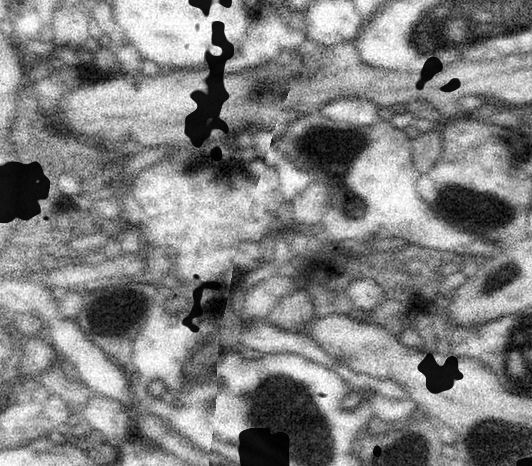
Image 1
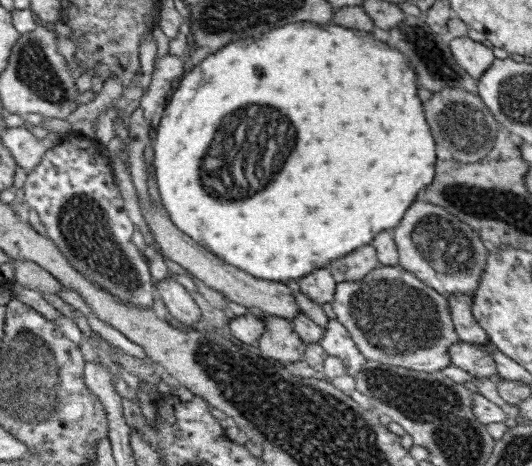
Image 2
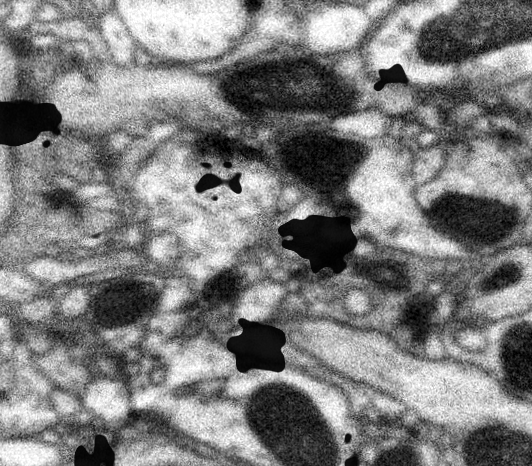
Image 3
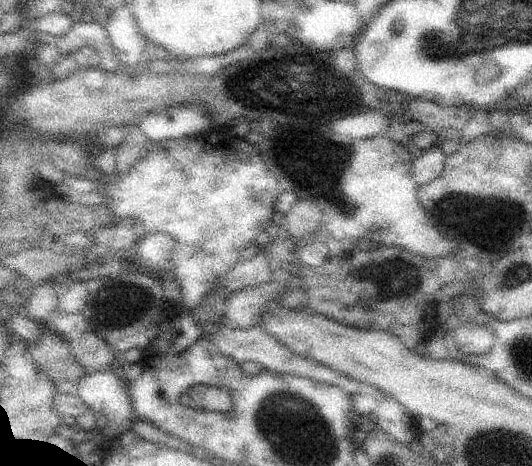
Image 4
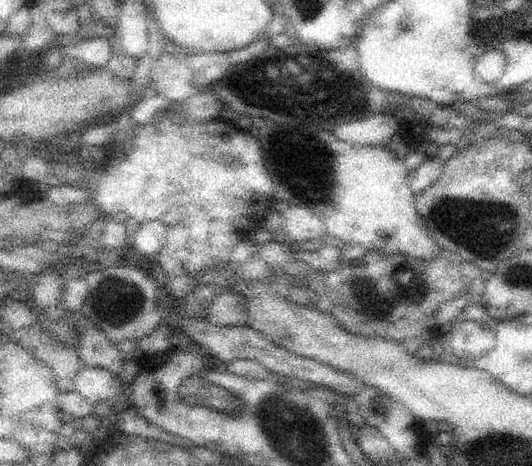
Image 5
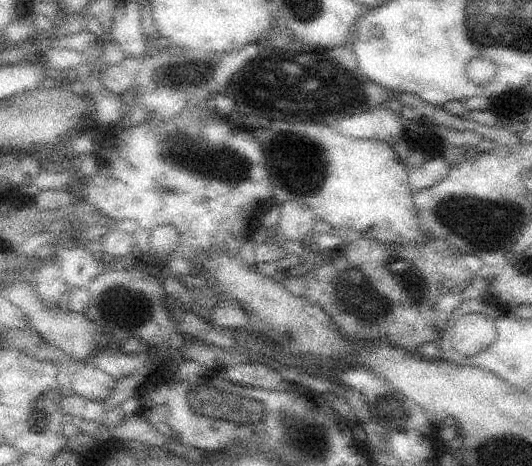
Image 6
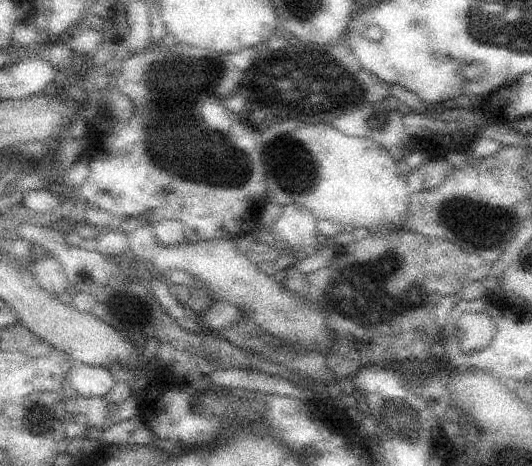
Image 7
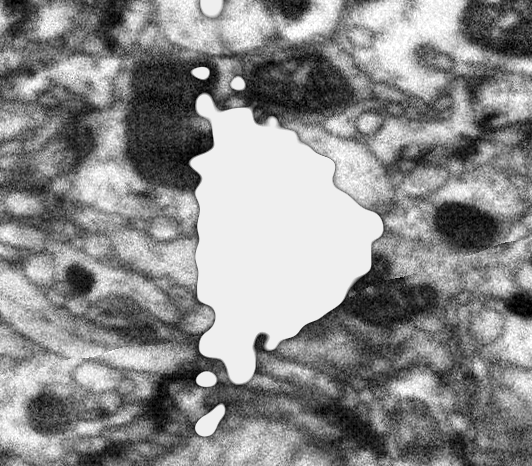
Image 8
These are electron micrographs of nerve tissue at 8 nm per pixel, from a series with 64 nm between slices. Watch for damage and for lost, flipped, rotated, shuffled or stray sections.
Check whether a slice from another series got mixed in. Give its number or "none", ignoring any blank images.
2

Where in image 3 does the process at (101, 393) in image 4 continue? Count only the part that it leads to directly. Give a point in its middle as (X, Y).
(107, 397)

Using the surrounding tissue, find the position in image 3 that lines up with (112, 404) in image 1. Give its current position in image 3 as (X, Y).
(113, 391)

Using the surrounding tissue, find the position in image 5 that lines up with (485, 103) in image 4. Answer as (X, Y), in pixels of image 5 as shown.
(487, 99)

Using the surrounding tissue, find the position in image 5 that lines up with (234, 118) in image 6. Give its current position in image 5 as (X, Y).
(234, 113)

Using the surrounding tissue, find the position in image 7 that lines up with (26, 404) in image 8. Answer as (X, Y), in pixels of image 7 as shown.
(17, 407)

